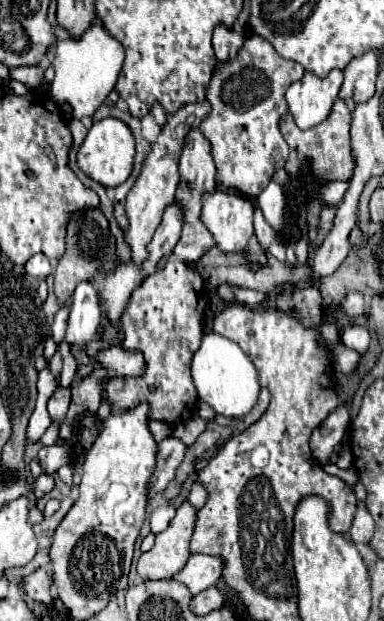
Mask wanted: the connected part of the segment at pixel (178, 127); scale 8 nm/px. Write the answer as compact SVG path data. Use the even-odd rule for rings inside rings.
M200 102L200 104L186 104L176 114L168 116L168 122L162 126L160 136L150 146L150 152L148 152L148 156L144 160L140 176L136 178L134 186L130 188L130 192L126 196L128 230L124 230L124 238L126 238L126 244L130 246L130 262L136 264L136 266L142 266L146 262L148 244L150 244L150 240L154 236L154 230L158 228L162 212L170 202L174 202L174 194L176 194L176 188L178 188L178 182L180 182L178 158L180 158L180 152L182 152L184 136L192 126L196 128L208 112L210 112L210 104Z

